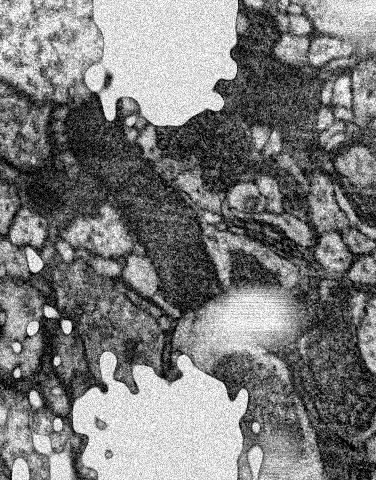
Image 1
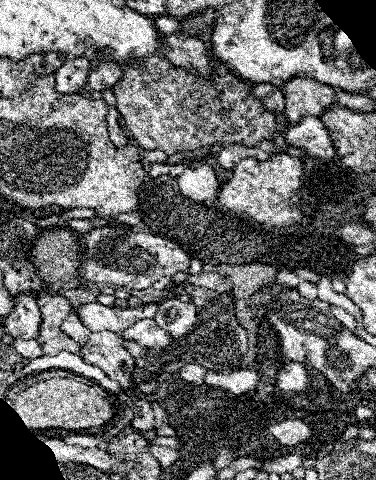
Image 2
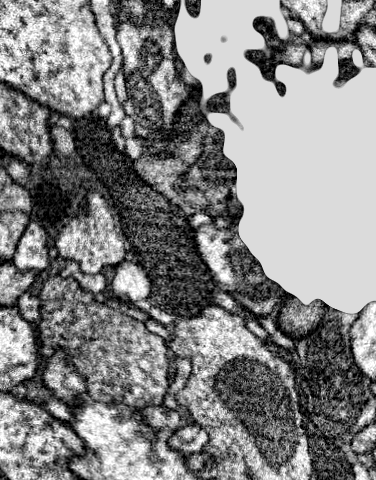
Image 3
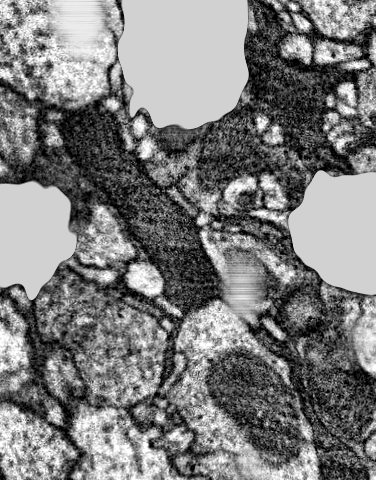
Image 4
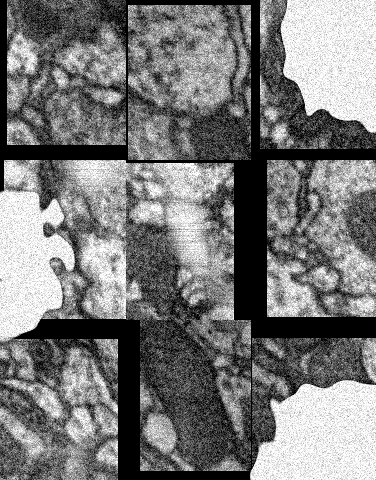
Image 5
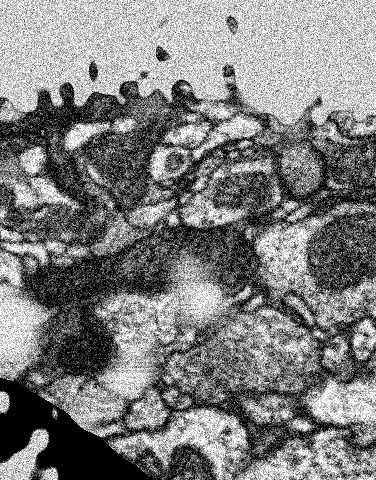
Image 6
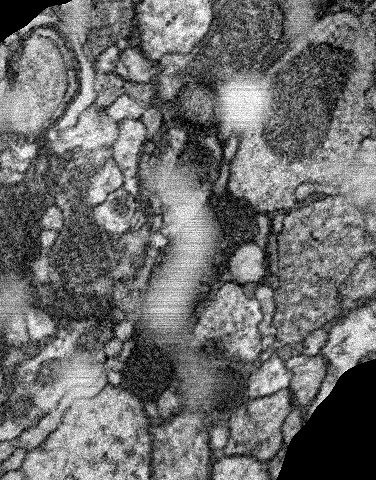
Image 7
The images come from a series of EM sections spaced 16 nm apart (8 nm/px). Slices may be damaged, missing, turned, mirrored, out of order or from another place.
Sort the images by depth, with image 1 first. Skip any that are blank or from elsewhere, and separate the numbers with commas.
1, 5, 4, 7, 3, 2, 6

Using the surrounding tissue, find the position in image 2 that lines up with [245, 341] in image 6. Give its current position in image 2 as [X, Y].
[175, 125]

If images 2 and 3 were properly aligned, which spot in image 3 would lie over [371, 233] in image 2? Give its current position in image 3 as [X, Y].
[52, 132]

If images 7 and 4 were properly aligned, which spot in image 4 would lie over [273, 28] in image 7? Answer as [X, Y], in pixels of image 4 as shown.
[331, 422]

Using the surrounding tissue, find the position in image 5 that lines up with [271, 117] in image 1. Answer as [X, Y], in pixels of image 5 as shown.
[130, 268]

